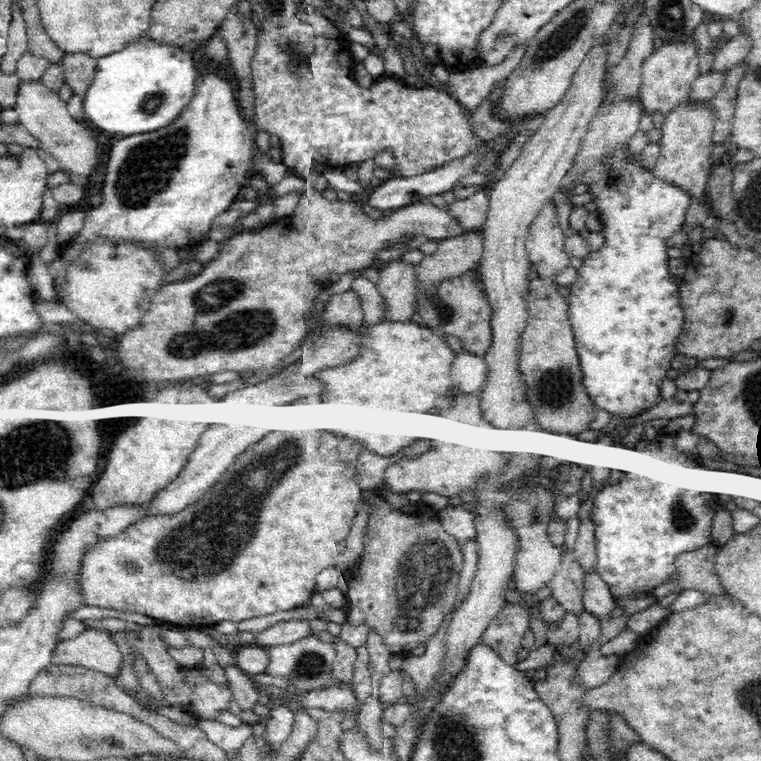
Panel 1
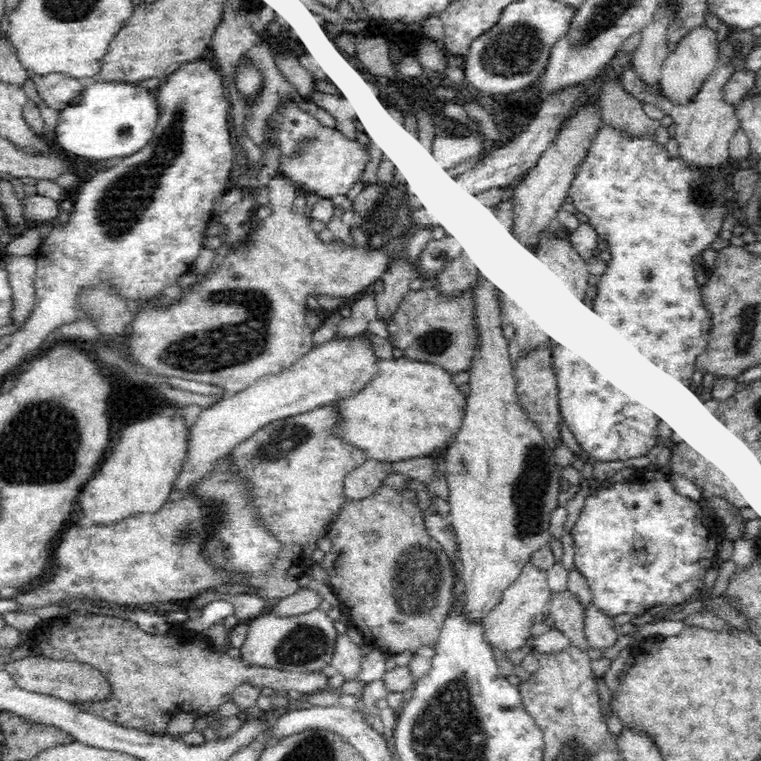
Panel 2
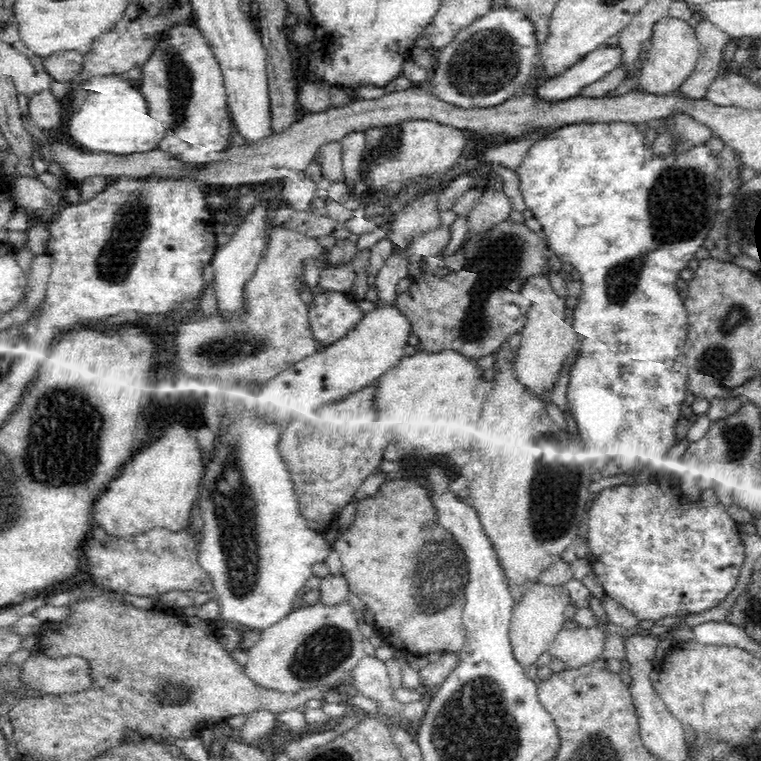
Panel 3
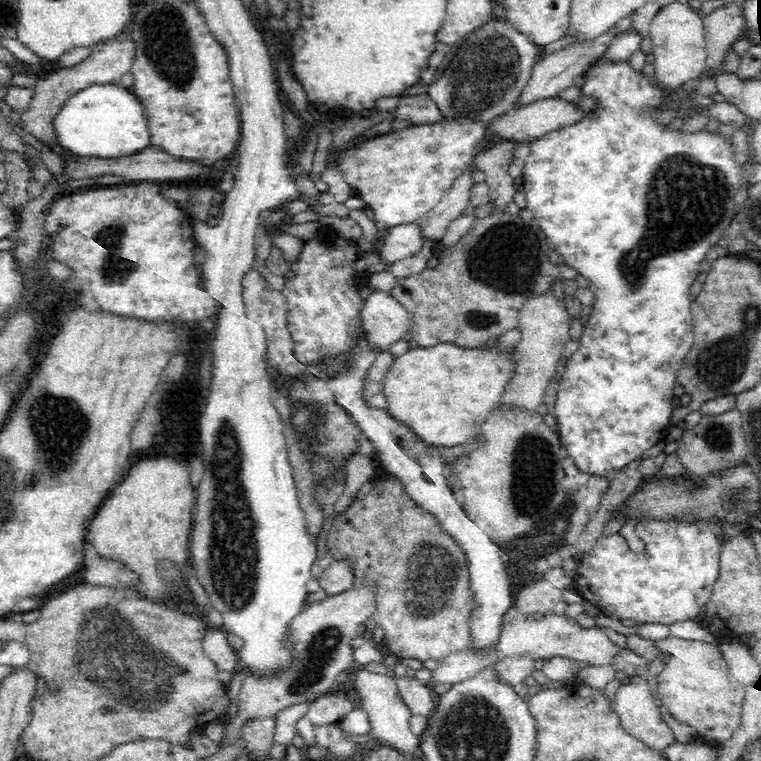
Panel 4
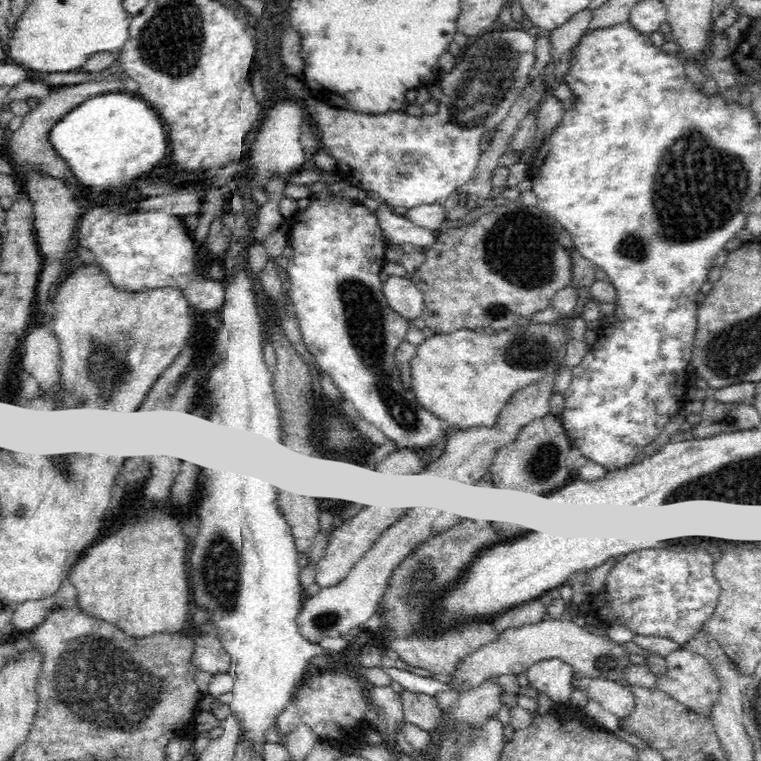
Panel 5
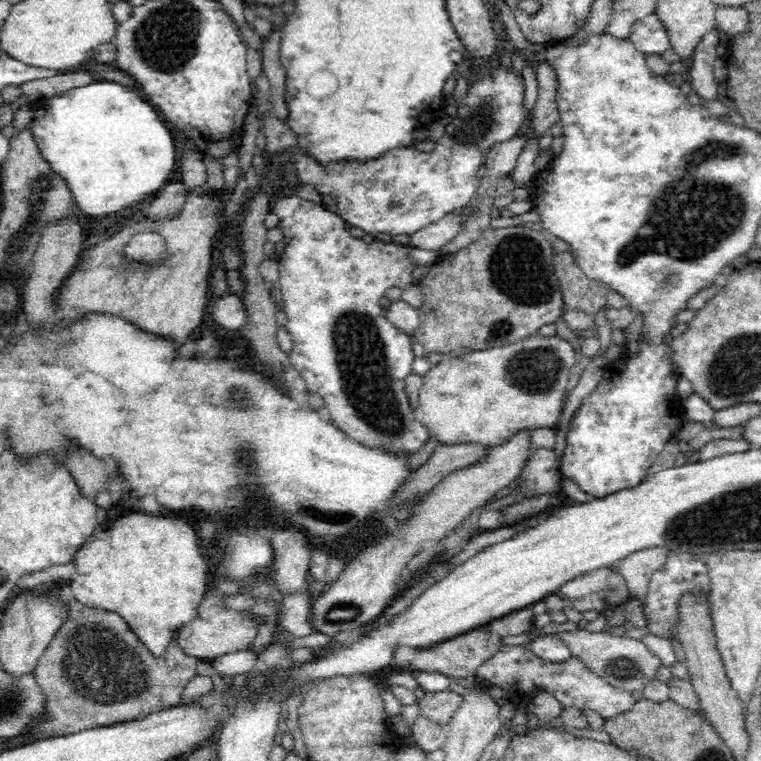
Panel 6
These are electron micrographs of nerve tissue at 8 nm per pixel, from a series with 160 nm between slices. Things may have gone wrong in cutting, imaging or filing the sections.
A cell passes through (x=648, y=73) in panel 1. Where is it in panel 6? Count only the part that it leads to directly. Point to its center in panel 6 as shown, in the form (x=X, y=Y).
(x=687, y=13)

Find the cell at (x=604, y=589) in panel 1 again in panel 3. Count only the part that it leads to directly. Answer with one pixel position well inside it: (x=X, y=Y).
(x=663, y=735)

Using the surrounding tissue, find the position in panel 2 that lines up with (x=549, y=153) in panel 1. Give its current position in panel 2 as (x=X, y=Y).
(x=562, y=162)

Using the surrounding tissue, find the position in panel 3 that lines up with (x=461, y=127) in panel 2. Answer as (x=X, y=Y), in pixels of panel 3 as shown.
(x=437, y=134)

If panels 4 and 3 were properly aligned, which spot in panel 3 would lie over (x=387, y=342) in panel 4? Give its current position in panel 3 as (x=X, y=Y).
(x=399, y=350)

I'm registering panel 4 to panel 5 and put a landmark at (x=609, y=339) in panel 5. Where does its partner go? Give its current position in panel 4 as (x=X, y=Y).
(x=598, y=351)

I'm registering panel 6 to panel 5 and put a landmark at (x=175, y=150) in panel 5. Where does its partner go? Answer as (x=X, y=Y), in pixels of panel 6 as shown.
(x=173, y=156)

